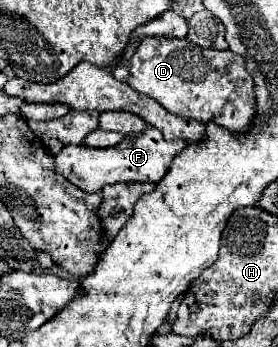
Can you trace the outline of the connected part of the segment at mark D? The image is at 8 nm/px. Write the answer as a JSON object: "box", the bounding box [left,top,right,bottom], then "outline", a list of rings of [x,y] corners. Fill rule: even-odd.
{"box":[127,36,255,132],"outline":[[[147,36],[141,40],[139,48],[135,50],[131,62],[129,62],[129,78],[127,84],[133,86],[139,94],[151,96],[157,100],[163,108],[167,108],[171,114],[193,118],[199,122],[217,122],[231,132],[245,132],[245,128],[251,124],[253,118],[253,104],[255,104],[255,92],[253,92],[253,80],[249,72],[245,70],[245,60],[239,54],[233,54],[231,50],[205,50],[201,46],[191,44],[185,38],[159,38],[159,36]]]}

